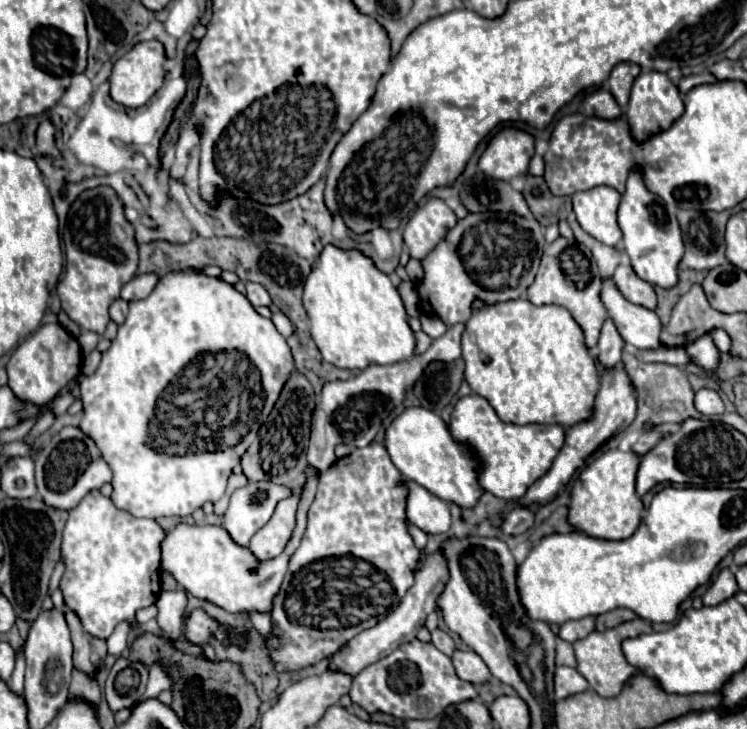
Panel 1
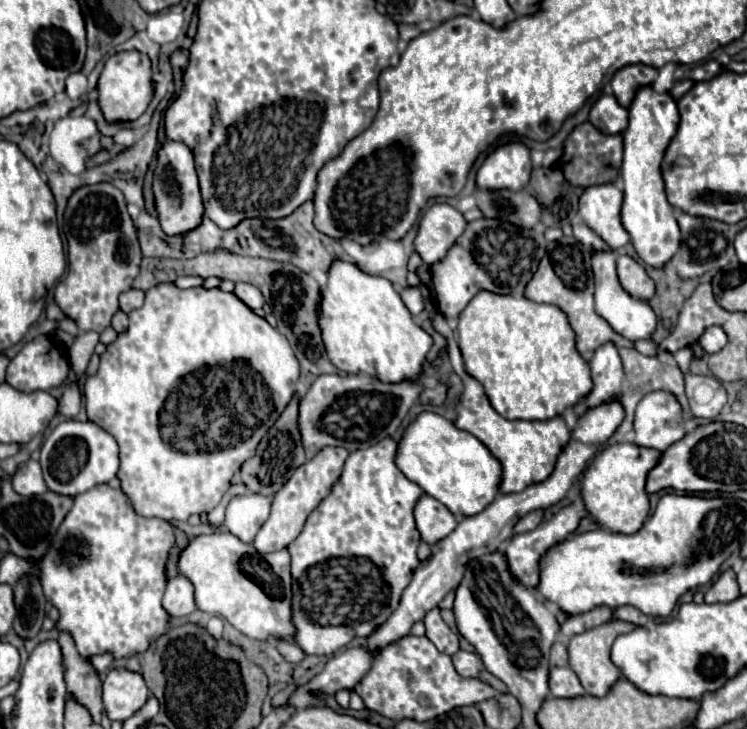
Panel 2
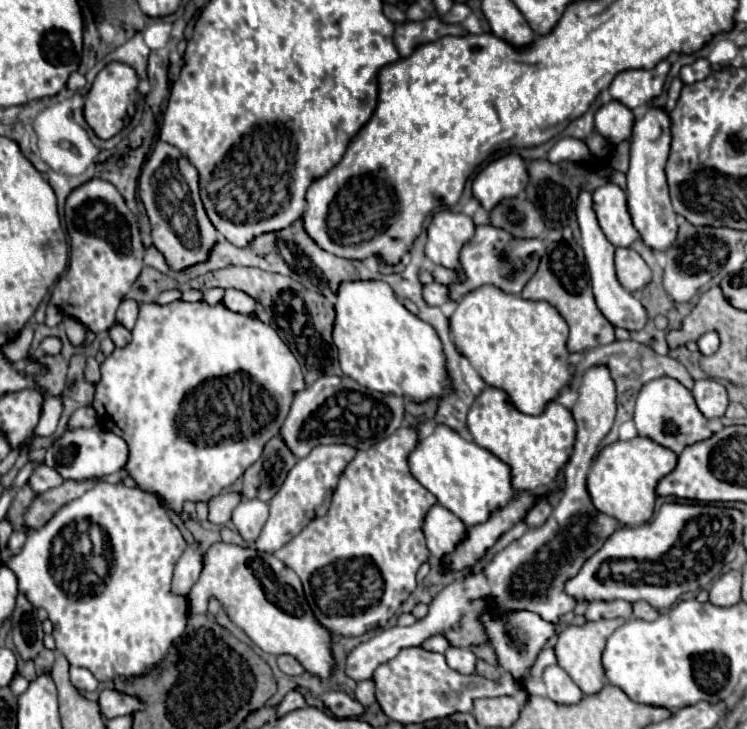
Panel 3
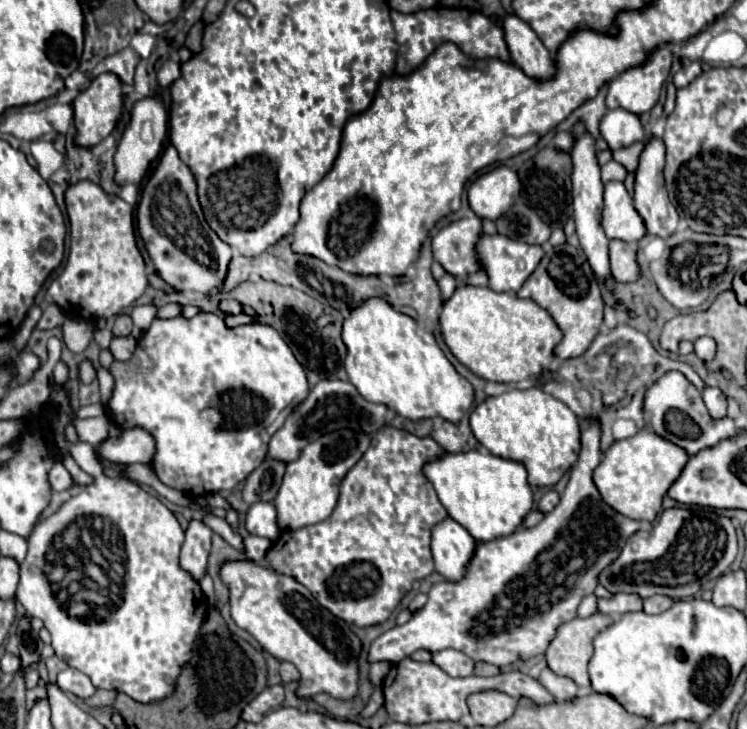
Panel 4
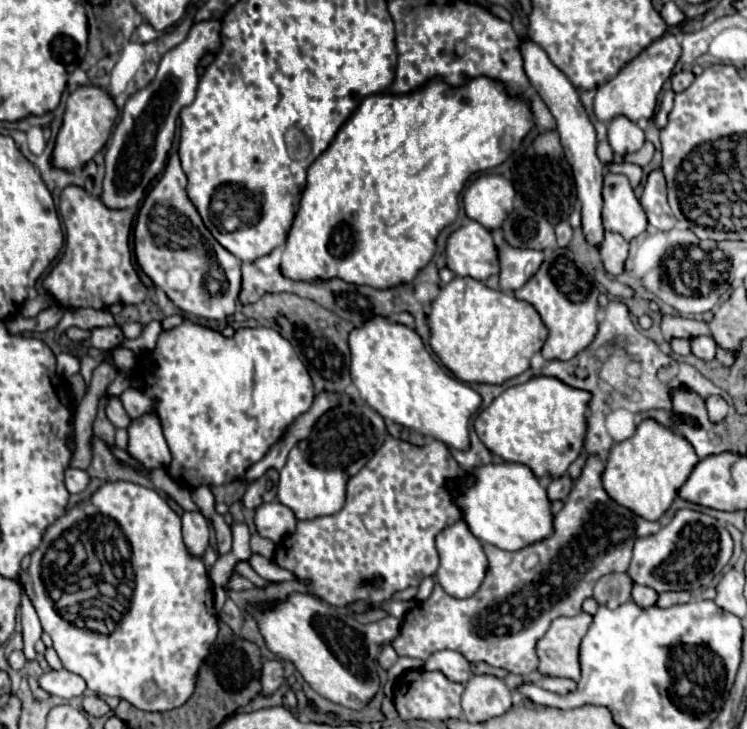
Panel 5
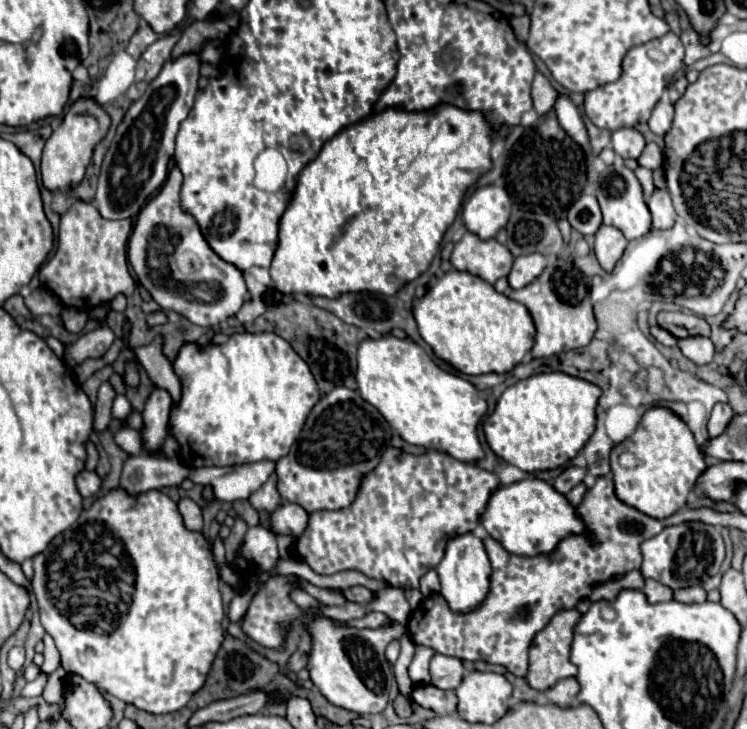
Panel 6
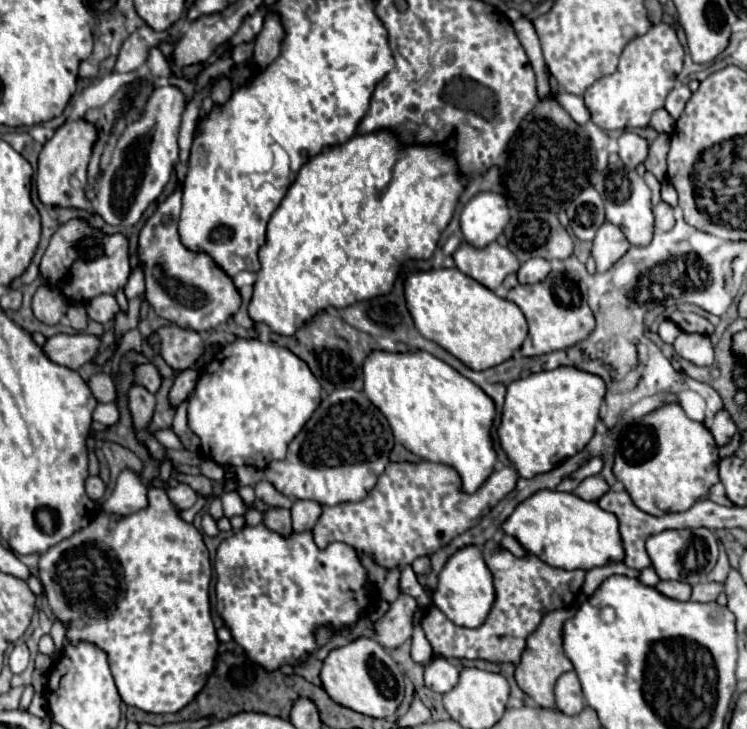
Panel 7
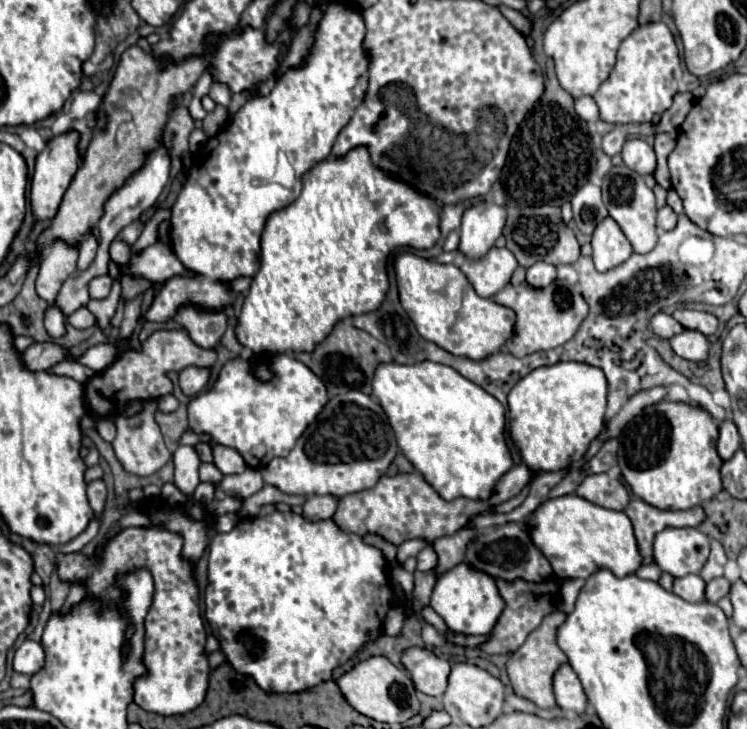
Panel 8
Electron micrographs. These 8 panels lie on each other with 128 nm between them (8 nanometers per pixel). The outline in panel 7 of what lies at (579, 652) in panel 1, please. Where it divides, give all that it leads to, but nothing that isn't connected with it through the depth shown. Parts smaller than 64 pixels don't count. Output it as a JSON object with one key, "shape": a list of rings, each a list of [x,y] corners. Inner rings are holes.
{"shape":[[[564,608],[564,610],[554,610],[544,616],[540,626],[528,636],[526,640],[526,650],[522,652],[522,660],[516,666],[516,682],[518,686],[536,700],[538,706],[542,708],[554,708],[554,684],[556,680],[564,674],[574,670],[572,662],[564,654],[562,648],[562,626],[568,618],[576,614],[576,608]]]}

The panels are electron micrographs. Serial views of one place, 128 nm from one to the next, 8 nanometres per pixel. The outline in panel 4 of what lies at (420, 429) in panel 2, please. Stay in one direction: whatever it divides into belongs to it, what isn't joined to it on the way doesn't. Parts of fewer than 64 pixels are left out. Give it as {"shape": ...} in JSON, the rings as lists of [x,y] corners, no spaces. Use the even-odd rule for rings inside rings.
{"shape":[[[474,448],[468,452],[442,452],[436,460],[426,462],[422,472],[434,486],[440,502],[448,510],[448,516],[454,518],[458,524],[462,524],[476,540],[482,540],[482,542],[512,534],[532,508],[532,488],[526,480],[526,468],[520,462],[504,460],[480,448]]]}

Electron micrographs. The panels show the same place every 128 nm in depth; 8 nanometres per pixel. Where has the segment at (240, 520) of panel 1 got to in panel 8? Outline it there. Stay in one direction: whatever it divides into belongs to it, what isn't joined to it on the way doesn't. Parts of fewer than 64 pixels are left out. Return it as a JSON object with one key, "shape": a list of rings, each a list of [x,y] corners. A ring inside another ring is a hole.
{"shape":[[[308,496],[308,500],[302,506],[302,516],[308,522],[332,518],[332,514],[336,512],[336,502],[338,500],[334,496]]]}

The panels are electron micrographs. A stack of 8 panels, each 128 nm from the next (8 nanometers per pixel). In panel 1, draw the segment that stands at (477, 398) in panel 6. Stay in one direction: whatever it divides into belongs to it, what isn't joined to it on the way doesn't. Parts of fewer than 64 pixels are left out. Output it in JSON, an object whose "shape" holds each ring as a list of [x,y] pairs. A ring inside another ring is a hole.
{"shape":[[[326,244],[316,258],[316,266],[304,282],[302,302],[310,318],[310,334],[326,362],[338,368],[364,370],[368,364],[394,364],[412,358],[416,342],[414,332],[406,322],[406,310],[400,300],[400,294],[390,282],[390,278],[380,272],[374,262],[360,250],[342,250],[334,244]]]}

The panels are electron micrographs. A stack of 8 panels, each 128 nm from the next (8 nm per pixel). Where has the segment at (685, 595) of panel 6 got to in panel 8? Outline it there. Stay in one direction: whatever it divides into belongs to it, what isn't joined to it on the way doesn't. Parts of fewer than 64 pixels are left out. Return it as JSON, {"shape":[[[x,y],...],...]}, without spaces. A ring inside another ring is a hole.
{"shape":[[[714,578],[706,584],[706,600],[708,602],[718,602],[728,592],[730,592],[730,582],[726,578]]]}

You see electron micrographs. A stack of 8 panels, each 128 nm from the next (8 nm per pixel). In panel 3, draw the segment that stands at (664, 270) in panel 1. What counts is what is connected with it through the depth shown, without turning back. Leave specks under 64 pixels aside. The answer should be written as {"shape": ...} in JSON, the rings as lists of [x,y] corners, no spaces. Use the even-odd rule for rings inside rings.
{"shape":[[[650,106],[646,114],[638,120],[634,120],[632,136],[630,136],[630,168],[626,172],[628,178],[628,212],[632,218],[634,228],[640,232],[642,242],[658,252],[668,252],[668,248],[676,242],[676,212],[672,210],[670,196],[668,196],[668,184],[664,166],[670,154],[670,112],[664,108]]]}

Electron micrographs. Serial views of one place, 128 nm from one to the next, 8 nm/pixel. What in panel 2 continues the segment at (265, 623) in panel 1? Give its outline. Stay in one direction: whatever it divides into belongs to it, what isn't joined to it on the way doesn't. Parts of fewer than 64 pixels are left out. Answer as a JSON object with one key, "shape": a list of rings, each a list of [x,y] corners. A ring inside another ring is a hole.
{"shape":[[[276,640],[276,648],[288,662],[300,662],[306,656],[292,640]]]}

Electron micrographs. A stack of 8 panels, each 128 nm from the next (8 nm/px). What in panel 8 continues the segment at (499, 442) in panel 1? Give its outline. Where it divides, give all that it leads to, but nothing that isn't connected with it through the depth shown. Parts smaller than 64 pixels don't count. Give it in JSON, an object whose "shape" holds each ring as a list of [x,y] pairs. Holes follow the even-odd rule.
{"shape":[[[558,362],[554,366],[542,366],[524,376],[516,388],[508,394],[508,424],[510,438],[520,450],[524,464],[530,468],[534,476],[542,472],[558,472],[566,468],[570,462],[580,460],[588,450],[588,444],[600,434],[604,428],[604,410],[606,410],[608,384],[606,376],[600,368],[582,362]]]}

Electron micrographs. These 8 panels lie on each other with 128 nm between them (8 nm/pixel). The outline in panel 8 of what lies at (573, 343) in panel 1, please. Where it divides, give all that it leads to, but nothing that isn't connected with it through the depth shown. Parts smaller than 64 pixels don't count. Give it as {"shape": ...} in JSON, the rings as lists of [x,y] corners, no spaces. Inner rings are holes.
{"shape":[[[404,252],[394,260],[394,268],[400,302],[416,324],[418,334],[446,352],[470,360],[484,360],[484,356],[500,352],[504,342],[516,334],[516,314],[512,308],[478,296],[462,270],[454,264],[438,264]]]}

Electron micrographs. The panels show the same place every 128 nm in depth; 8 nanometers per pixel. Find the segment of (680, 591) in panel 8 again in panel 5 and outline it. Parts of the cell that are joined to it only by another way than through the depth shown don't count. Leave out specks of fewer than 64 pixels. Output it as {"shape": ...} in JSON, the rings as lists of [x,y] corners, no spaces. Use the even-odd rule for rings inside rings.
{"shape":[[[634,584],[634,586],[632,586],[632,596],[630,596],[630,600],[634,600],[638,606],[642,606],[642,608],[654,606],[656,598],[658,598],[658,594],[656,594],[652,588],[638,586],[638,584]]]}

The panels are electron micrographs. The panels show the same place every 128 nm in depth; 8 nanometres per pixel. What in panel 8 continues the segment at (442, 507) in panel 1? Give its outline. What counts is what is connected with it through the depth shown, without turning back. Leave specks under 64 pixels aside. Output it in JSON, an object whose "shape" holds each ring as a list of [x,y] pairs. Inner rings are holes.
{"shape":[[[460,562],[438,578],[430,598],[430,608],[446,622],[450,630],[458,634],[488,634],[504,610],[504,600],[500,598],[492,576],[476,572],[470,564]]]}

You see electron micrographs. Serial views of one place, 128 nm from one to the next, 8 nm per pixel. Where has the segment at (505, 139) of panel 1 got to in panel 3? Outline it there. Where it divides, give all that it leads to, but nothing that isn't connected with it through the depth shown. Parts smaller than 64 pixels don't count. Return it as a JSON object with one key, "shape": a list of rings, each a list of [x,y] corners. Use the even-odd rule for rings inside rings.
{"shape":[[[506,154],[492,160],[472,184],[474,196],[486,210],[492,210],[502,198],[520,194],[528,184],[526,162],[518,154]]]}

